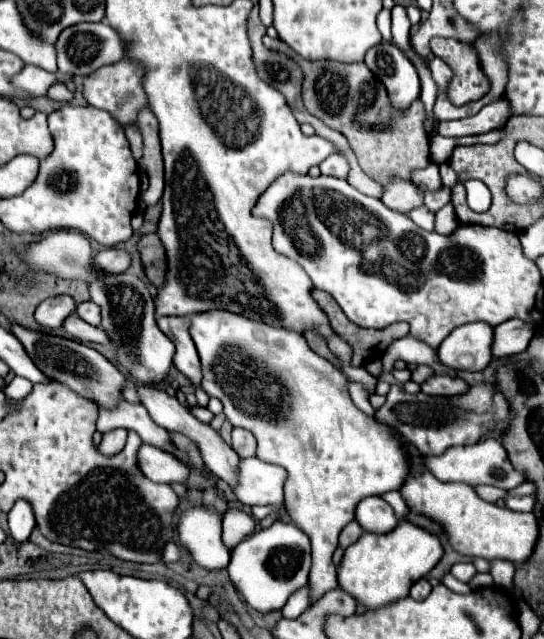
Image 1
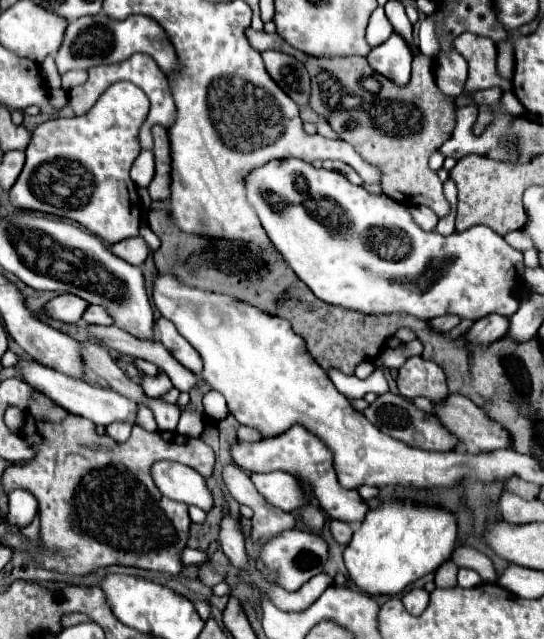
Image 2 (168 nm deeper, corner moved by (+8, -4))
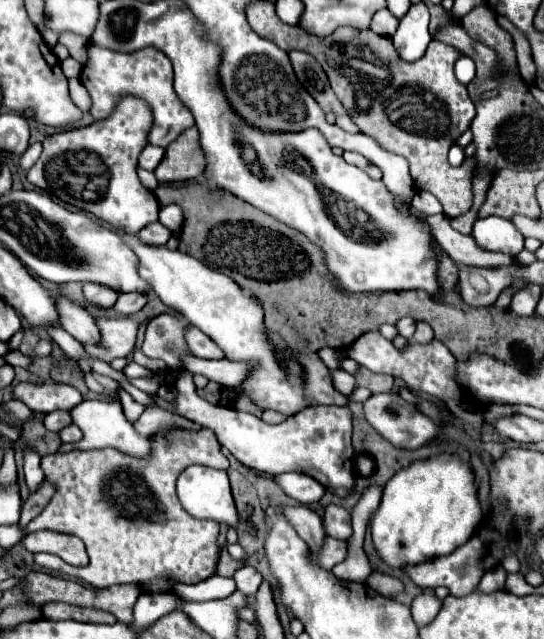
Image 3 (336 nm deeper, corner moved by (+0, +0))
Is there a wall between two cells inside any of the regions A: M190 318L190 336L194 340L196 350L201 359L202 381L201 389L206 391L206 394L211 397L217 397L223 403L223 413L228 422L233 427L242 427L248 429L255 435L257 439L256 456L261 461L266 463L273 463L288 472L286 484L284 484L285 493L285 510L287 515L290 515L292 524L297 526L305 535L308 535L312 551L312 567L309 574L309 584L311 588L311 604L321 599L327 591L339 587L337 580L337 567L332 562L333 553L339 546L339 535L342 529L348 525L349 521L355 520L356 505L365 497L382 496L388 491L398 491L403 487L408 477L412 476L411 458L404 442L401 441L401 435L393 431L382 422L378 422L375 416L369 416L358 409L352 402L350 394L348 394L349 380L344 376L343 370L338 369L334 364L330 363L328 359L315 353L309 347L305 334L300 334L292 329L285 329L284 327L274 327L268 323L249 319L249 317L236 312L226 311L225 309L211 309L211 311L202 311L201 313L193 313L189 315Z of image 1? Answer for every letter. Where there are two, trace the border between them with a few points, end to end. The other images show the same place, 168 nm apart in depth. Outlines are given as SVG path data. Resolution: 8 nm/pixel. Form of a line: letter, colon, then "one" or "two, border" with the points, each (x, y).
A: one

